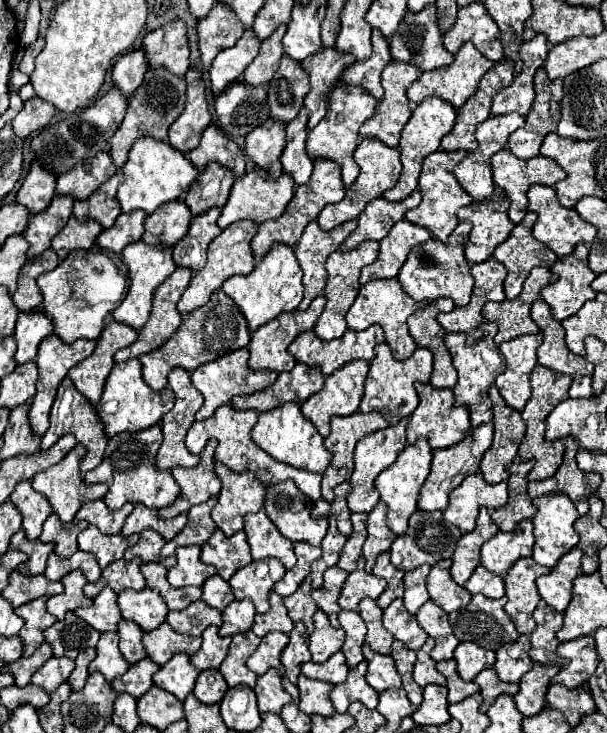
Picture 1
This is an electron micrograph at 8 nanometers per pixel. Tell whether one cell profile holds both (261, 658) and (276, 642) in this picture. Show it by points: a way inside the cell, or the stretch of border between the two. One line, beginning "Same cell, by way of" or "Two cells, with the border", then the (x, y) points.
Same cell, by way of (270, 650)

